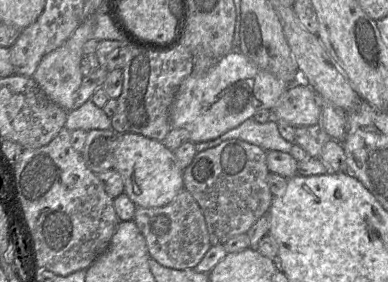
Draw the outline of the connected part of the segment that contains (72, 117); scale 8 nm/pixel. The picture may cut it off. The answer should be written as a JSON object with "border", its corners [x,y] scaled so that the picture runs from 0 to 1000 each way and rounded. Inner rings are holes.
{"border":[[[235,351],[204,383],[173,397],[168,450],[178,465],[196,457],[216,465],[289,457],[286,418],[273,408],[263,383],[250,379]]]}

